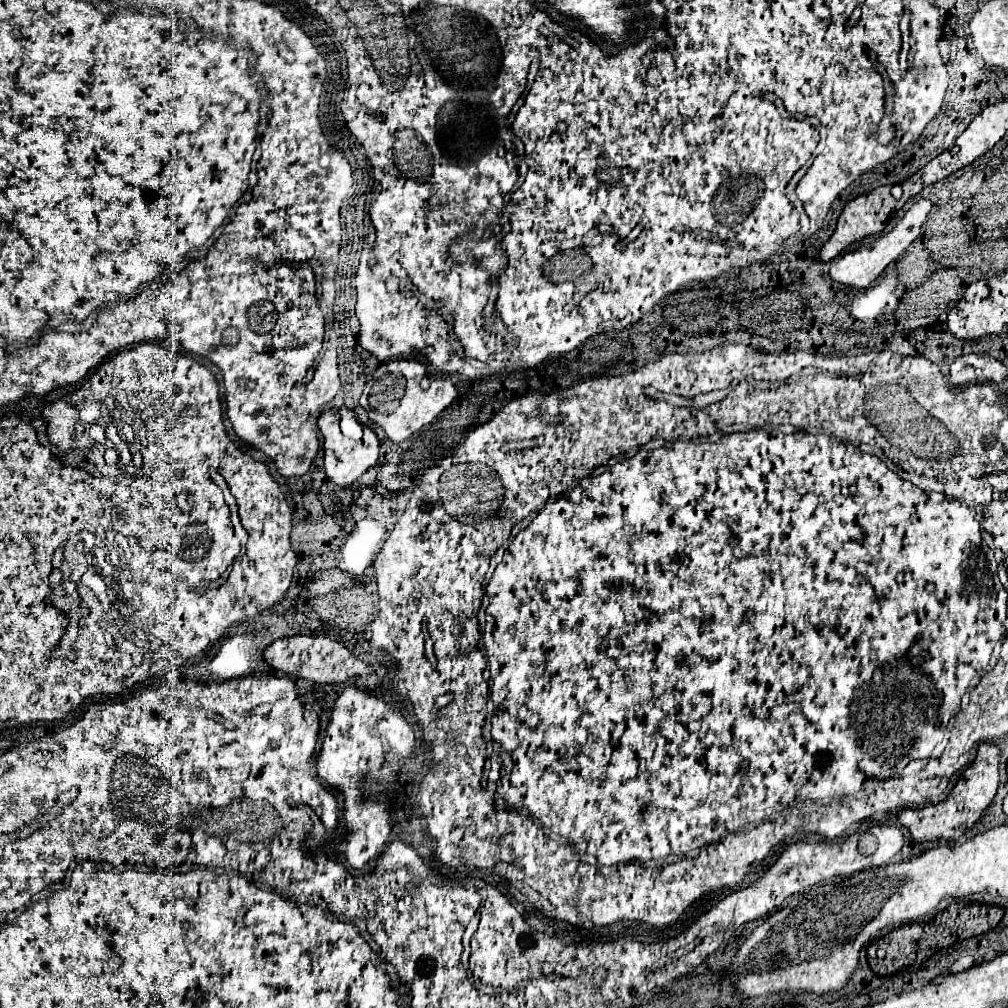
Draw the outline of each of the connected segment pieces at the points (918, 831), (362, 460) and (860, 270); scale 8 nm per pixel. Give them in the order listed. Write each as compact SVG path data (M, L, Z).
M981 743L977 749L975 761L963 771L955 787L951 789L949 797L937 805L929 805L923 809L903 809L899 813L899 821L905 829L909 829L913 841L955 841L959 839L969 827L975 825L975 821L983 815L983 811L989 807L991 799L995 797L999 785L999 747L993 743Z
M342 407L339 409L329 409L325 413L321 413L319 417L319 429L323 433L323 445L325 445L325 473L327 477L337 483L337 485L349 485L353 483L357 477L361 477L371 465L375 465L377 457L379 457L379 439L375 435L373 429L363 427L363 435L359 439L359 424L361 424L354 413Z
M919 199L917 203L913 203L911 209L905 213L905 217L897 223L897 227L891 233L881 235L881 237L873 239L871 243L861 245L859 249L849 251L843 257L835 259L831 263L831 271L829 271L831 273L831 279L833 281L839 281L839 283L845 283L845 285L851 285L851 287L857 287L857 289L869 287L883 273L883 269L889 263L893 263L897 257L901 257L905 253L905 249L917 239L917 235L919 235L923 223L927 221L927 215L929 215L931 209L933 209L933 201L929 201L929 199Z

